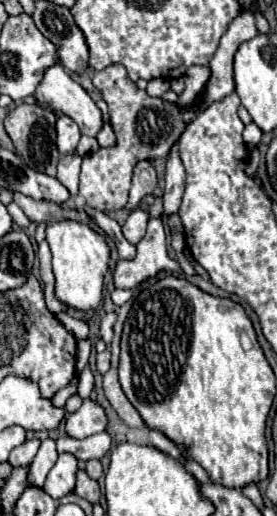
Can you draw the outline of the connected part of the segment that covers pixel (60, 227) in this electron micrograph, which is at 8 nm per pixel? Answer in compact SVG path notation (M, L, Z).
M59 220L47 222L47 244L53 254L53 274L55 274L55 296L69 308L89 310L101 304L103 276L109 270L111 248L105 236L93 230L85 222Z

